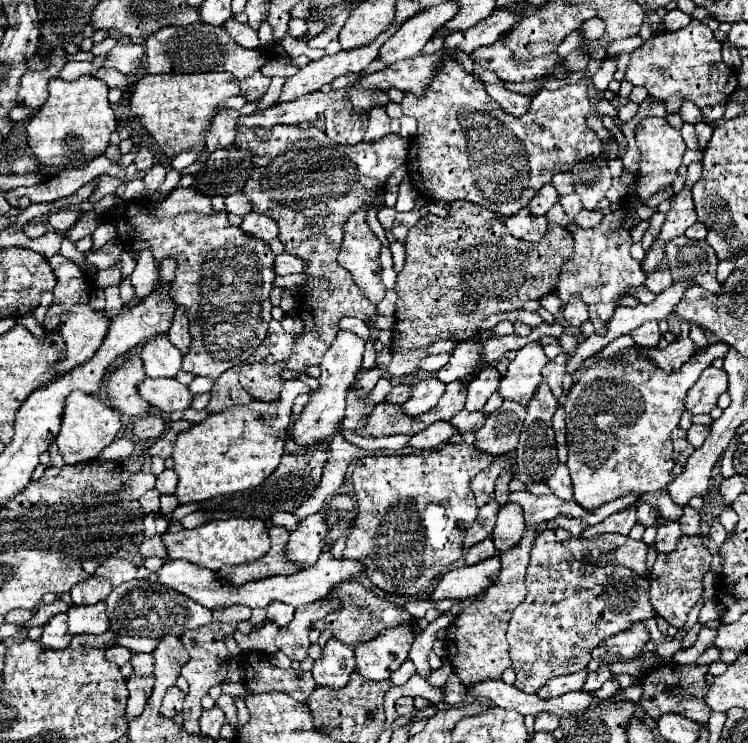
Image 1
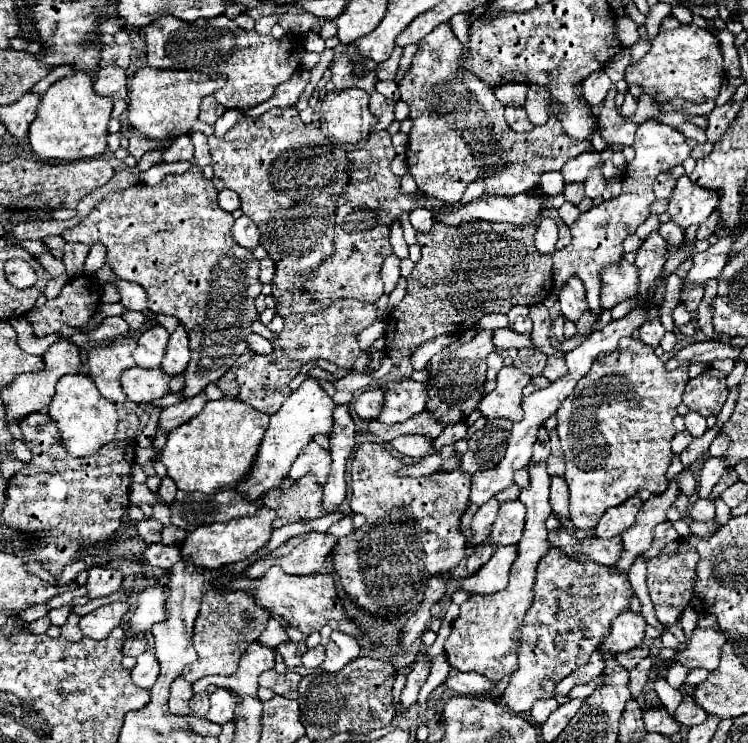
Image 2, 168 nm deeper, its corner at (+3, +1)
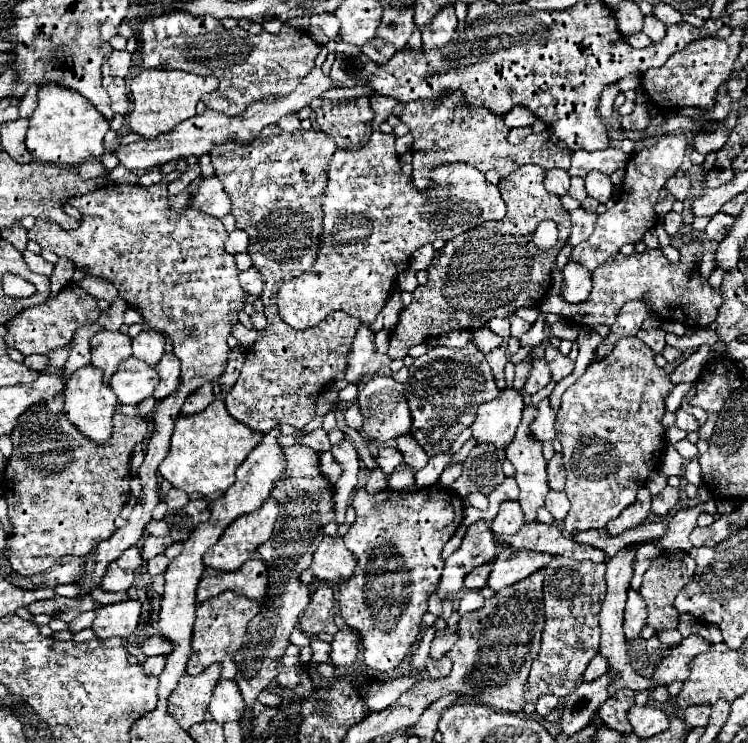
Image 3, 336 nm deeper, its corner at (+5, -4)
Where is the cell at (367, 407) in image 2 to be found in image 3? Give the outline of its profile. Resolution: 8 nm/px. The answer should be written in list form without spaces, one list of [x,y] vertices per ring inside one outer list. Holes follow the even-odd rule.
[[[351,405],[351,407],[345,411],[345,423],[347,423],[347,427],[351,427],[351,429],[361,429],[363,417],[361,417],[361,411],[357,411],[355,405]]]

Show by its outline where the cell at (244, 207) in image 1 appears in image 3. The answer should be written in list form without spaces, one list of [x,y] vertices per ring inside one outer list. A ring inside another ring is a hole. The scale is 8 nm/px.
[[[203,177],[197,191],[191,193],[187,207],[203,211],[211,217],[225,217],[231,213],[231,201],[217,177]]]

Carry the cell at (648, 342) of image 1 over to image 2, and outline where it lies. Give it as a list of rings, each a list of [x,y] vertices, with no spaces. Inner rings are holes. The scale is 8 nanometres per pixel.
[[[649,320],[647,324],[643,324],[643,328],[639,332],[641,332],[641,340],[645,344],[657,348],[661,338],[663,338],[663,334],[665,334],[665,328],[663,328],[663,324],[659,320]]]

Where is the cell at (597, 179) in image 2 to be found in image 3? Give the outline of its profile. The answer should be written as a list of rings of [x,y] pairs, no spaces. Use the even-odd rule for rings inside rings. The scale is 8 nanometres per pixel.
[[[593,171],[585,177],[585,187],[587,187],[587,195],[595,197],[599,203],[607,203],[611,199],[613,193],[613,183],[609,179],[609,175],[601,173],[601,171]]]

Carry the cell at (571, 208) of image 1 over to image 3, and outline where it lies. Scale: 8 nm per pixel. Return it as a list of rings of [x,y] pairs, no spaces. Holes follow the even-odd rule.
[[[571,177],[571,187],[569,187],[569,195],[583,201],[587,197],[587,191],[585,191],[585,183],[581,177]]]

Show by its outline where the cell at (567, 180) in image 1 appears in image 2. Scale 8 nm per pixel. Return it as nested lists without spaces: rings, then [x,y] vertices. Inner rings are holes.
[[[583,152],[581,156],[577,156],[577,158],[571,158],[565,166],[563,166],[563,170],[561,170],[561,174],[563,174],[563,178],[565,178],[565,182],[569,184],[569,182],[583,182],[585,178],[587,178],[587,174],[599,164],[599,152]]]

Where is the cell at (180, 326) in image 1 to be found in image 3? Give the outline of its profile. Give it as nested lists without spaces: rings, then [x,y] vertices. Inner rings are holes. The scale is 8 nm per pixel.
[[[165,353],[165,355],[161,357],[161,361],[155,365],[155,369],[157,369],[161,381],[159,381],[157,389],[153,391],[153,397],[155,397],[157,401],[161,401],[161,399],[169,397],[169,395],[177,389],[181,369],[179,369],[179,361],[177,361],[177,357],[175,357],[173,353]]]

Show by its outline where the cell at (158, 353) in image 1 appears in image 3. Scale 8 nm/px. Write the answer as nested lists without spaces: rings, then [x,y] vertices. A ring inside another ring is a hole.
[[[145,329],[133,339],[133,355],[143,357],[143,361],[149,361],[149,365],[157,365],[163,353],[165,337],[155,329]]]

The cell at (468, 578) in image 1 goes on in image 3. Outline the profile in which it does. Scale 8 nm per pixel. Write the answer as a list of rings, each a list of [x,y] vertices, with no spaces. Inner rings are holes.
[[[505,547],[497,555],[497,561],[493,561],[495,569],[493,569],[491,577],[489,577],[489,585],[487,587],[499,591],[503,587],[519,583],[521,579],[525,579],[525,577],[533,575],[535,571],[543,569],[543,555],[545,555],[545,567],[547,567],[551,563],[551,559],[553,559],[547,553]]]

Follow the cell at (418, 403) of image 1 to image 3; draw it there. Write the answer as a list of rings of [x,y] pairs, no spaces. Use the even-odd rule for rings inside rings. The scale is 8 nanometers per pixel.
[[[373,377],[361,387],[361,391],[357,395],[357,405],[359,405],[361,415],[363,415],[361,431],[365,433],[367,439],[387,443],[391,439],[397,439],[401,435],[409,433],[409,425],[411,425],[409,405],[407,405],[401,389],[403,389],[403,385],[391,377]]]

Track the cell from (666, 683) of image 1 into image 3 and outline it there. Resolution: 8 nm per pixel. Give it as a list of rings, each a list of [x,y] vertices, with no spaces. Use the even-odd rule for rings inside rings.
[[[709,703],[689,705],[683,711],[683,719],[689,727],[705,727],[709,723],[709,715],[711,715],[711,705]]]

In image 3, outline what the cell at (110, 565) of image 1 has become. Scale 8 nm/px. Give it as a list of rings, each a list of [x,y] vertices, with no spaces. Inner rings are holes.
[[[139,545],[129,547],[129,549],[117,559],[117,565],[119,565],[121,569],[137,569],[141,563],[143,563],[143,559],[141,559]]]

